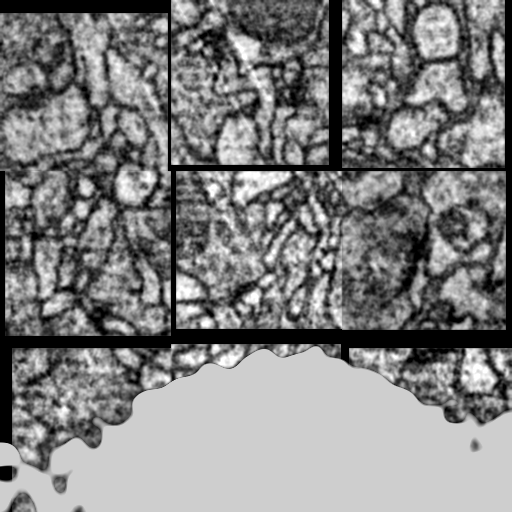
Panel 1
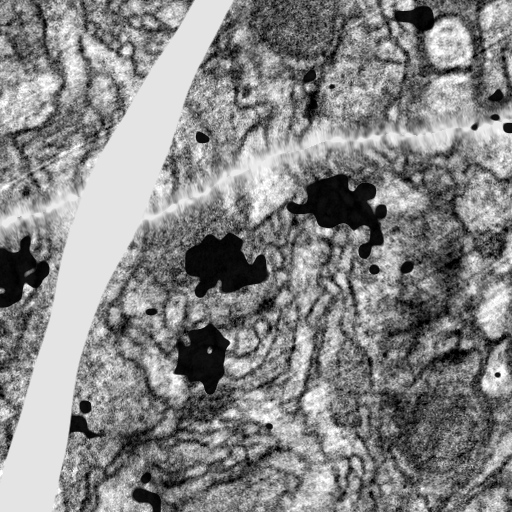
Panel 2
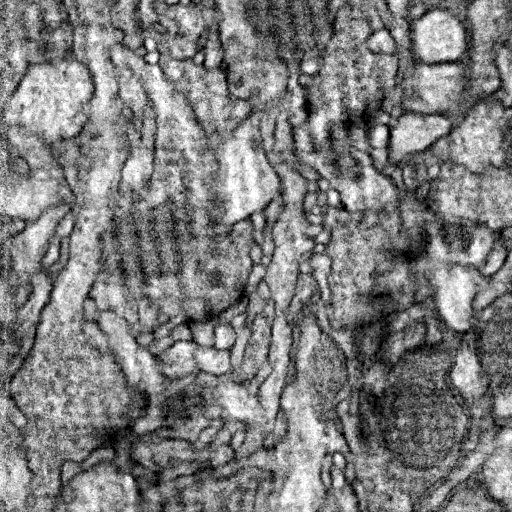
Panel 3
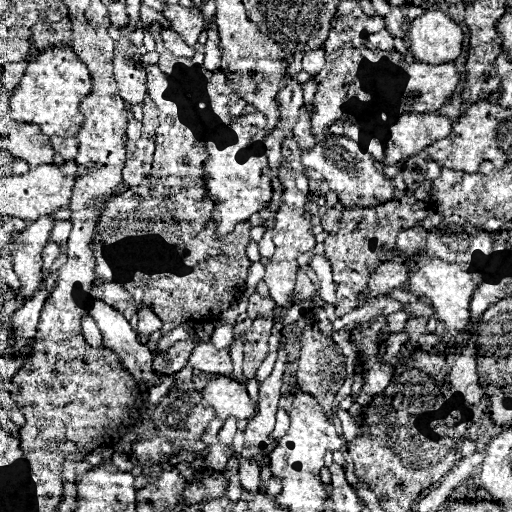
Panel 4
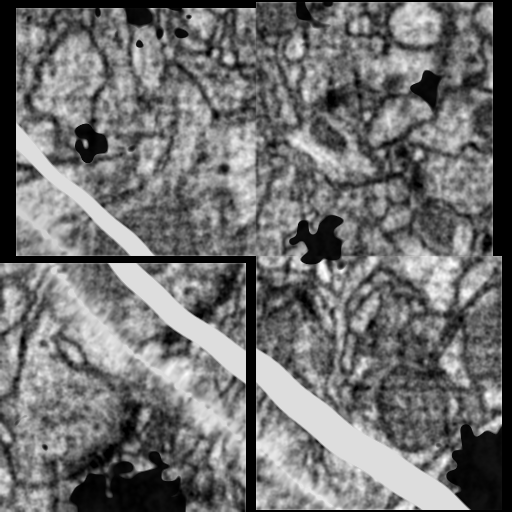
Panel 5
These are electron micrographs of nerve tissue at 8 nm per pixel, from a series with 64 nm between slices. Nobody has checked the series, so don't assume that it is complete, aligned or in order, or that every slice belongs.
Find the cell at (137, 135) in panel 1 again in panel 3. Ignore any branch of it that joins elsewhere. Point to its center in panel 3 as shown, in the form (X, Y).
(132, 95)

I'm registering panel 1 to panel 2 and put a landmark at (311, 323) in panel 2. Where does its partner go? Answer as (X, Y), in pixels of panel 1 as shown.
(293, 305)

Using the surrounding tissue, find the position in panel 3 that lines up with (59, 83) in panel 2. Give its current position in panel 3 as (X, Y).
(90, 91)

